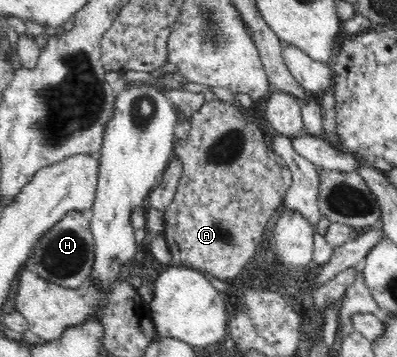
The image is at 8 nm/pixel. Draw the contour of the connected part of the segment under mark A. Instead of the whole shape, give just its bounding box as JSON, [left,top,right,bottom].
[163,99,292,282]

